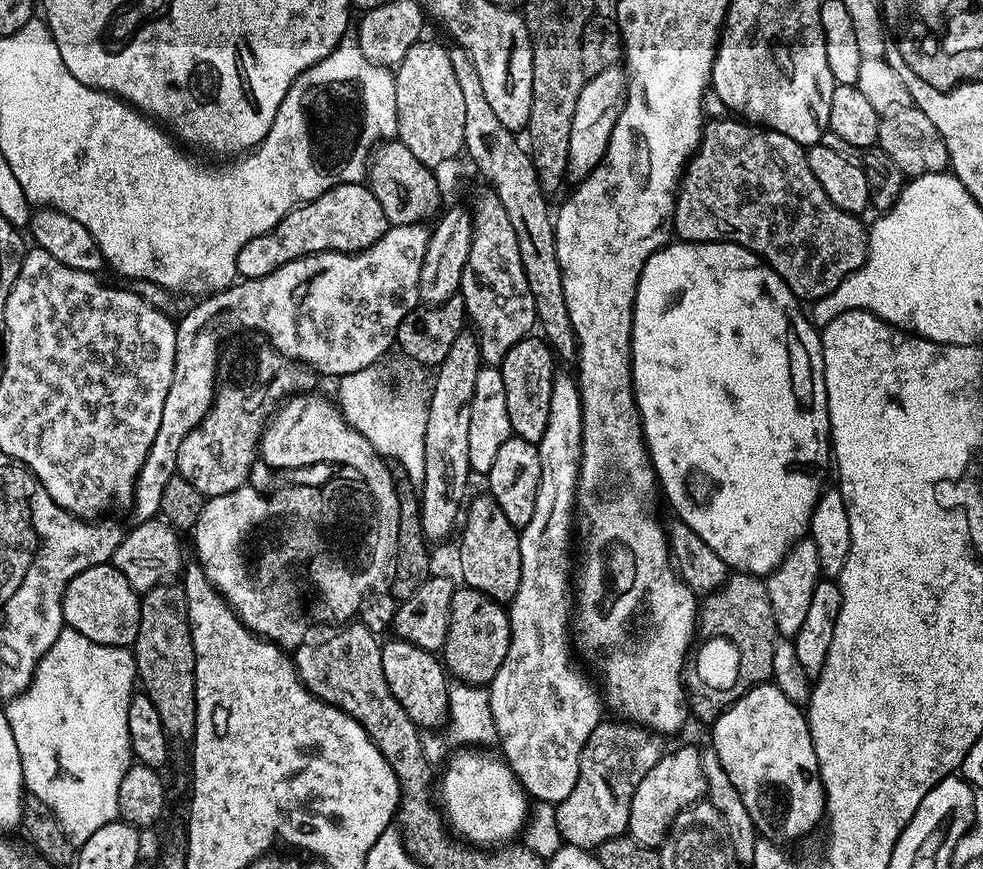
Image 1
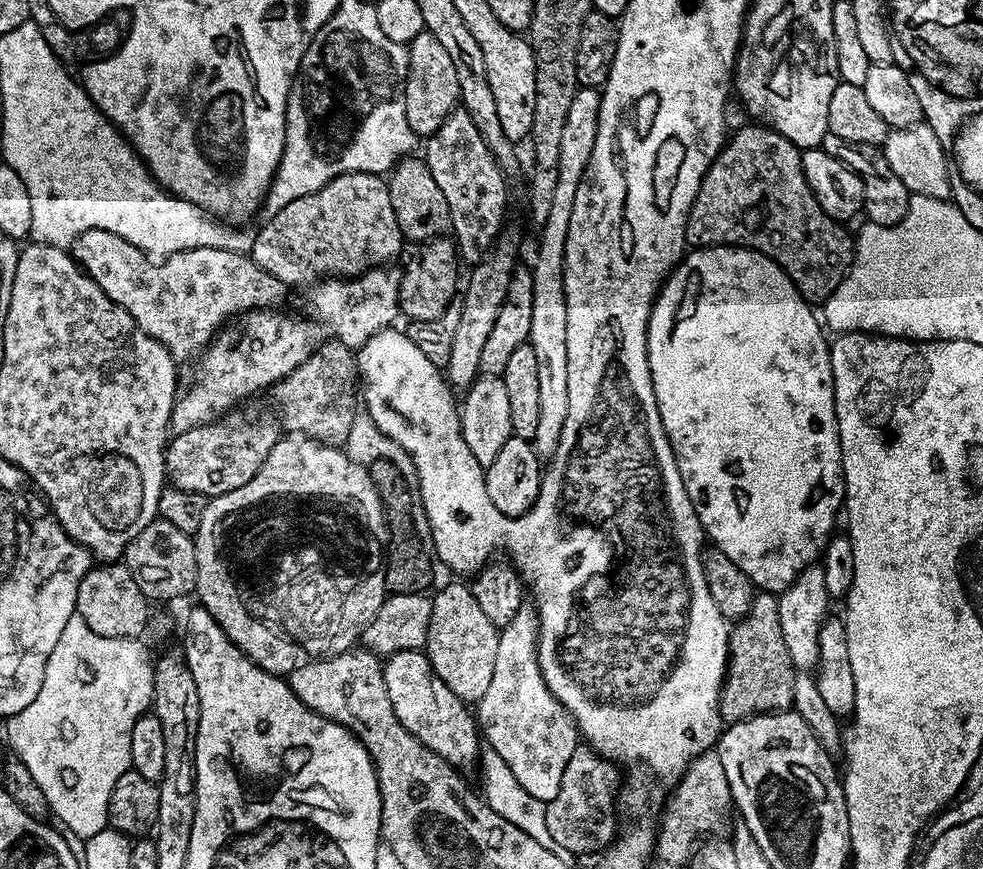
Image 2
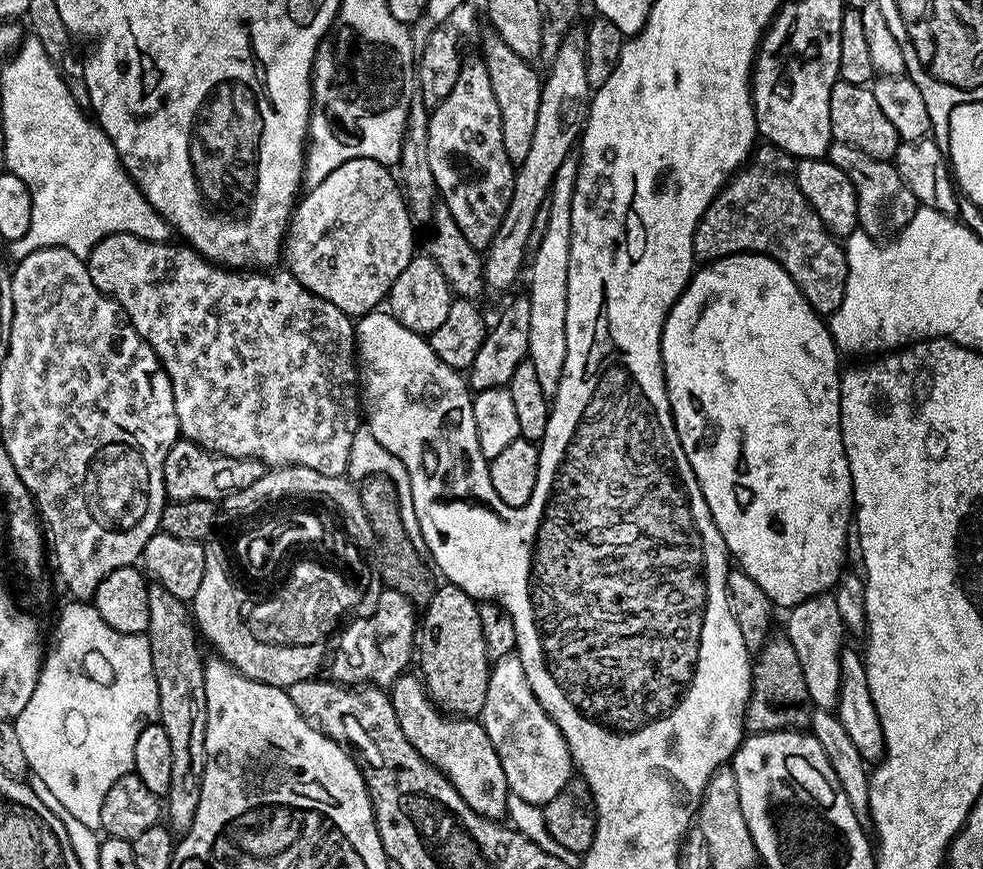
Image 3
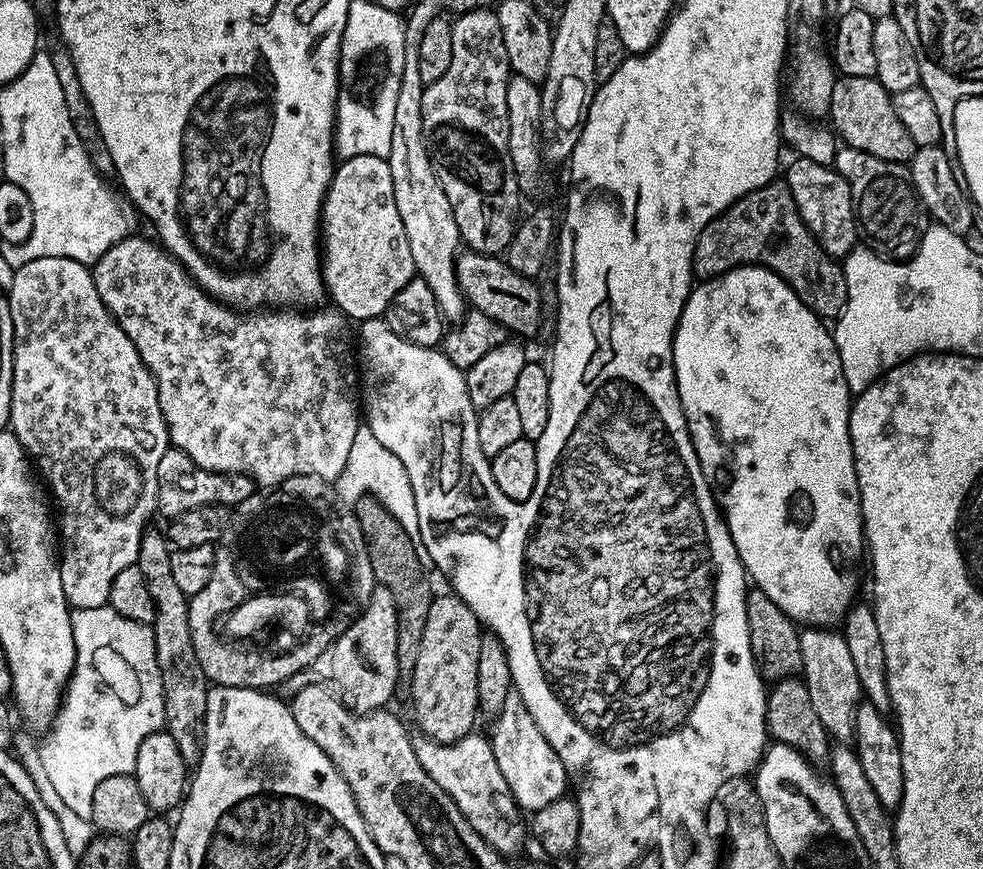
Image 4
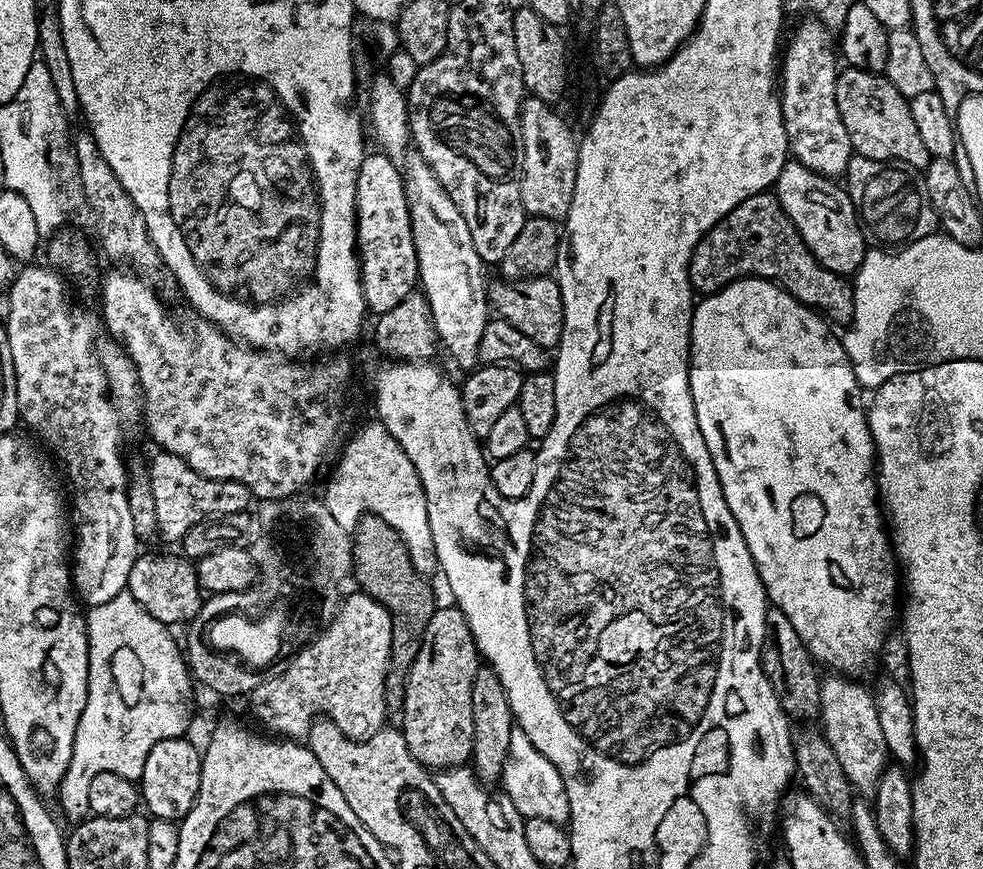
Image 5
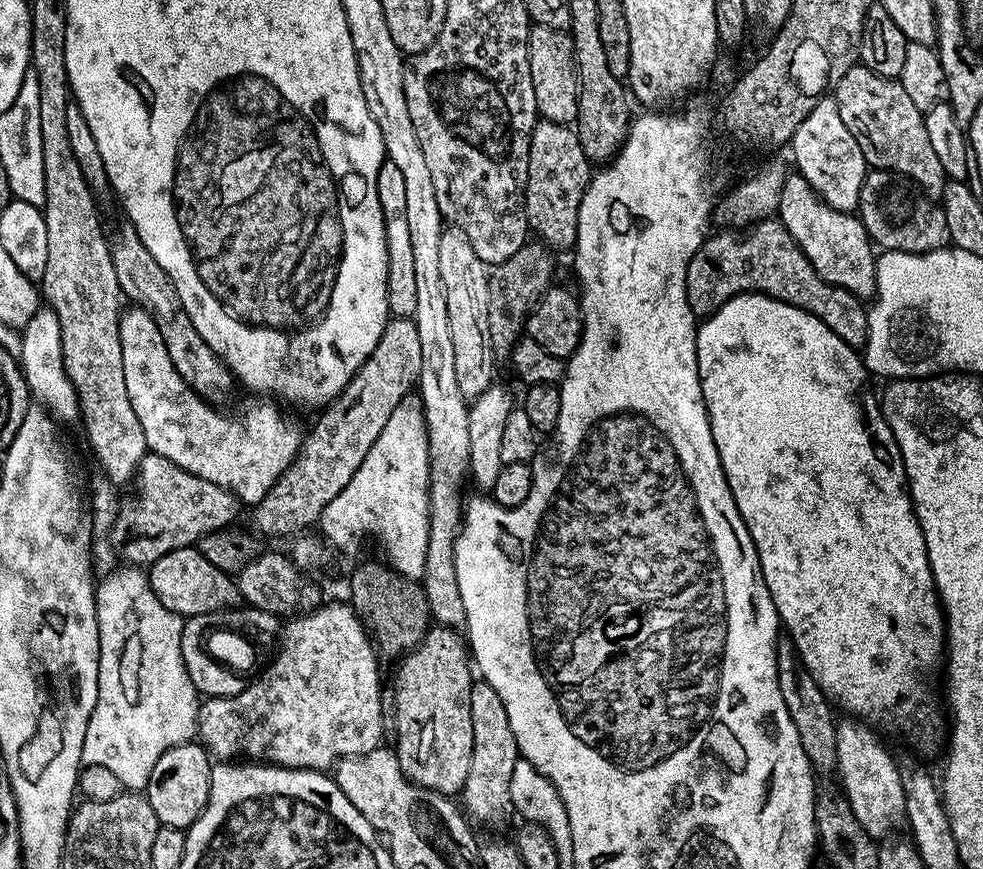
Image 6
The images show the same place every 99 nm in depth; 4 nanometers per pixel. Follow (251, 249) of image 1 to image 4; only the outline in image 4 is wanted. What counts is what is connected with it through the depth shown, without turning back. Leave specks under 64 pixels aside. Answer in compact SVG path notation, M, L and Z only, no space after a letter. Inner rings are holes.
M350 156L341 159L333 171L322 213L322 271L331 303L352 322L383 317L394 294L417 275L414 254L410 254L410 242L406 242L406 226L402 226L398 202L394 202L394 178L385 157Z

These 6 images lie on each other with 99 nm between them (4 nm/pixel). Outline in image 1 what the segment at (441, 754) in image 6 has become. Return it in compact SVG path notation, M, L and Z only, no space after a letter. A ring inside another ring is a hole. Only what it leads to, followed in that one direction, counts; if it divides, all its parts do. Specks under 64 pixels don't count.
M457 587L450 598L449 622L442 649L442 663L449 677L461 684L491 685L498 666L510 650L510 622L505 605L473 588Z

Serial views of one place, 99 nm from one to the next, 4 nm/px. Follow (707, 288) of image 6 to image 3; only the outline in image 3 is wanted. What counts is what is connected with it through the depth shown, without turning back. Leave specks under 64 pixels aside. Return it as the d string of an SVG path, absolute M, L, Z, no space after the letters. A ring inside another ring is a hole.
M761 143L753 151L748 163L724 185L724 189L702 214L694 230L692 255L697 261L711 262L720 260L723 256L732 256L736 252L757 252L759 256L777 260L782 270L790 274L804 300L810 302L813 310L828 318L838 310L838 306L842 306L842 298L846 294L848 253L845 245L829 232L822 218L818 218L818 214L802 194L796 181L796 166L797 161L788 152L770 143Z

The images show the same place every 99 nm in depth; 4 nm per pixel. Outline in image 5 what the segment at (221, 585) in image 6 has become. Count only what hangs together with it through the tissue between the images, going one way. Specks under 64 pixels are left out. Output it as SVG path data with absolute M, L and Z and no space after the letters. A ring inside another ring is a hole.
M137 555L134 566L130 566L127 592L146 610L146 614L154 614L158 622L175 626L187 625L200 612L206 599L200 581L196 578L196 564L185 558L177 556L144 556Z

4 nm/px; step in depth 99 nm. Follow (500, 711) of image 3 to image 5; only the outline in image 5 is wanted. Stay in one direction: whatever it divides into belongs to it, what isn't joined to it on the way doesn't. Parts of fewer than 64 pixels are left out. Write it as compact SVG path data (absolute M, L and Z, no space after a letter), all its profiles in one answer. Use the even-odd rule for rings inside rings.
M513 727L510 734L510 750L504 767L503 784L503 795L508 796L510 802L514 802L514 806L525 820L546 818L546 822L555 824L569 823L570 806L558 770L546 757L538 754L538 750L534 750L534 742L530 742L530 738L526 738L523 730L517 727Z

